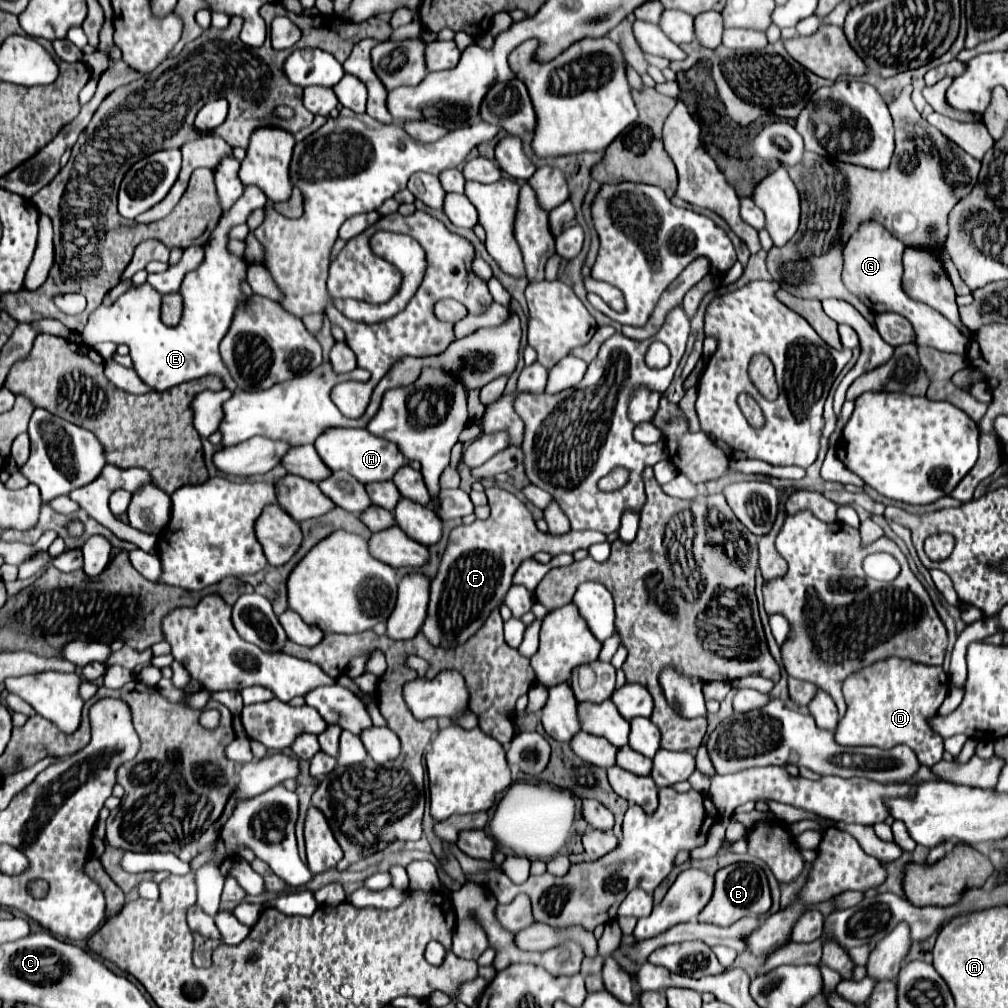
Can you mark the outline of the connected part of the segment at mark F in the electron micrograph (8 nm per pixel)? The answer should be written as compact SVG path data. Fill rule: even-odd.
M498 487L486 489L486 495L490 517L450 531L448 547L432 579L424 635L436 647L450 649L466 643L484 625L490 611L502 605L512 585L512 575L524 559L532 559L538 551L552 556L574 554L576 549L588 549L594 543L607 540L606 535L598 531L568 531L566 535L542 533L536 529L528 507L516 495Z

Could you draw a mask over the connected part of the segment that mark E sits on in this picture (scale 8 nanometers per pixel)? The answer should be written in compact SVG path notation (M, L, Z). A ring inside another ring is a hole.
M244 187L242 197L232 205L230 211L220 217L210 241L204 245L206 257L202 265L196 271L186 273L180 285L182 317L176 327L166 327L160 319L162 293L158 293L150 283L142 283L136 287L132 285L116 299L112 307L98 307L90 315L88 325L82 331L84 343L90 347L104 341L112 341L116 345L126 343L130 347L132 365L138 377L154 391L166 391L174 385L206 375L218 375L224 381L224 387L234 391L236 383L220 359L218 345L232 323L236 305L244 301L240 281L246 279L246 261L226 249L228 231L232 225L246 223L250 211L264 207L266 201L267 197L260 191L260 187Z

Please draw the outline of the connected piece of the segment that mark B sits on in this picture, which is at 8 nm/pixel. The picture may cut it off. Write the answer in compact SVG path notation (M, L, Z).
M734 863L734 865L722 867L720 871L716 871L712 899L708 901L704 911L700 911L698 921L728 927L746 915L768 913L770 905L772 905L772 899L770 899L770 887L768 887L768 879L766 879L764 869L754 863Z

